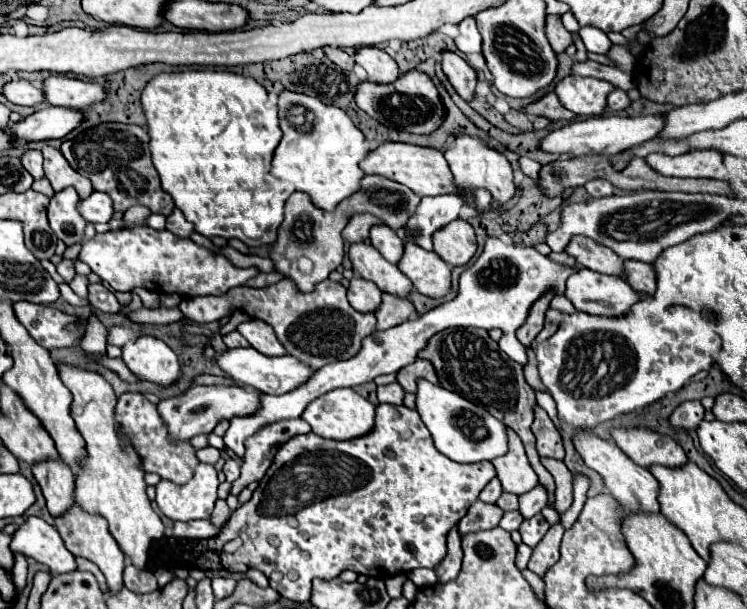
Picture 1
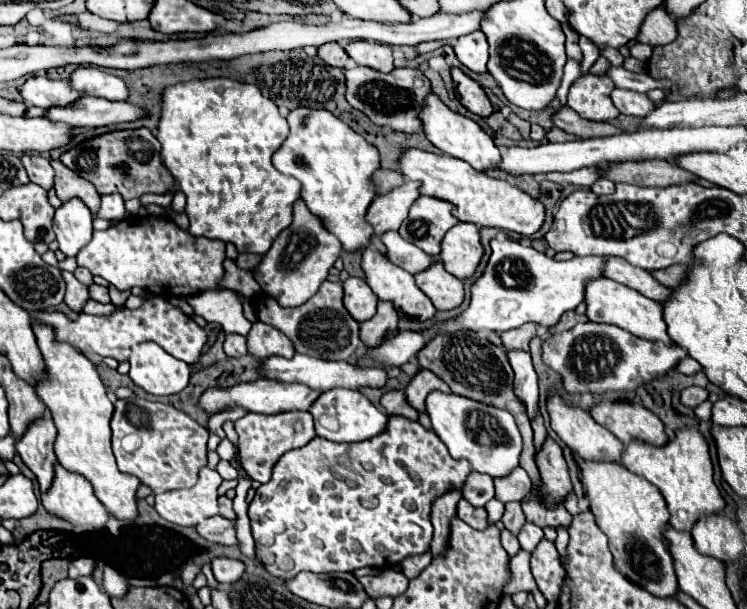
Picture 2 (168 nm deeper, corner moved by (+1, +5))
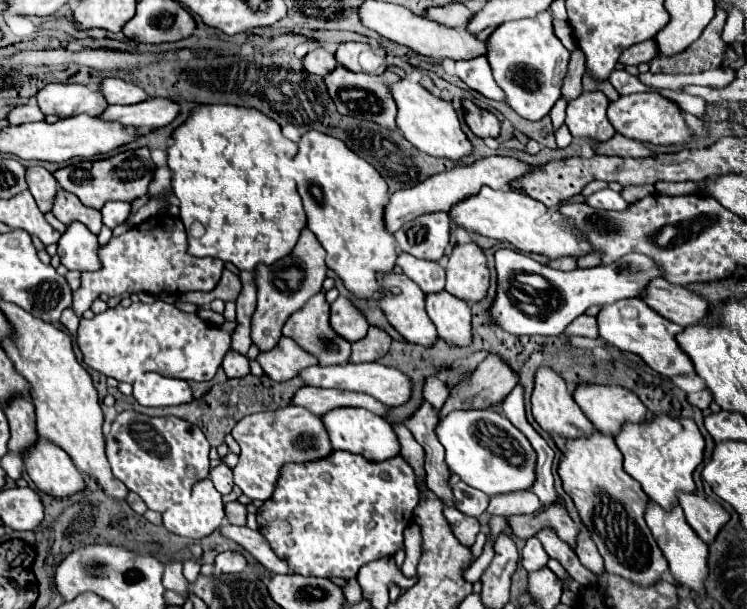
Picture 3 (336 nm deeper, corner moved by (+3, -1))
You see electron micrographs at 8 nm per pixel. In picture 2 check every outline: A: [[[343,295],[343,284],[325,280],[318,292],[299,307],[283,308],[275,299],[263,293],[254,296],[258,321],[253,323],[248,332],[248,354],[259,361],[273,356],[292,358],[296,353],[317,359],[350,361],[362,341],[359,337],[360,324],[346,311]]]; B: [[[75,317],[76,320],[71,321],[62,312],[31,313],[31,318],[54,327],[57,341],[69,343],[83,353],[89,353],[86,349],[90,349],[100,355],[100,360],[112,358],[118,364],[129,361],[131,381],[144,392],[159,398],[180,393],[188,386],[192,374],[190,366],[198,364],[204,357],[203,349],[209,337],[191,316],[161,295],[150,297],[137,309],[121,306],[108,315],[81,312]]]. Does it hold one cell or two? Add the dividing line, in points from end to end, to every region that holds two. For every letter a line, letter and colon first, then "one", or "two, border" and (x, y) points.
A: two, border (258, 320), (271, 324), (281, 330), (289, 339), (296, 352)
B: two, border (129, 360), (130, 351), (137, 344), (153, 341), (168, 353), (183, 360), (189, 366)

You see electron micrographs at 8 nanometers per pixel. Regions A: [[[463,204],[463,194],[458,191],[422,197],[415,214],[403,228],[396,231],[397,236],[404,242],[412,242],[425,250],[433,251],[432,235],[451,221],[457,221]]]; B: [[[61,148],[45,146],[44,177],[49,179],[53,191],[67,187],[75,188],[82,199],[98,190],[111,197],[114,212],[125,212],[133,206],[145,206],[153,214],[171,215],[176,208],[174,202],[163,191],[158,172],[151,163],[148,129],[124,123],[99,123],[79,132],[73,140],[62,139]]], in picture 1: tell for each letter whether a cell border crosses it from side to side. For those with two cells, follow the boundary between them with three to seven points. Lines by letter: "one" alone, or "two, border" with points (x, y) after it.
A: one
B: two, border (60, 148), (66, 161), (81, 175), (86, 177), (94, 189)

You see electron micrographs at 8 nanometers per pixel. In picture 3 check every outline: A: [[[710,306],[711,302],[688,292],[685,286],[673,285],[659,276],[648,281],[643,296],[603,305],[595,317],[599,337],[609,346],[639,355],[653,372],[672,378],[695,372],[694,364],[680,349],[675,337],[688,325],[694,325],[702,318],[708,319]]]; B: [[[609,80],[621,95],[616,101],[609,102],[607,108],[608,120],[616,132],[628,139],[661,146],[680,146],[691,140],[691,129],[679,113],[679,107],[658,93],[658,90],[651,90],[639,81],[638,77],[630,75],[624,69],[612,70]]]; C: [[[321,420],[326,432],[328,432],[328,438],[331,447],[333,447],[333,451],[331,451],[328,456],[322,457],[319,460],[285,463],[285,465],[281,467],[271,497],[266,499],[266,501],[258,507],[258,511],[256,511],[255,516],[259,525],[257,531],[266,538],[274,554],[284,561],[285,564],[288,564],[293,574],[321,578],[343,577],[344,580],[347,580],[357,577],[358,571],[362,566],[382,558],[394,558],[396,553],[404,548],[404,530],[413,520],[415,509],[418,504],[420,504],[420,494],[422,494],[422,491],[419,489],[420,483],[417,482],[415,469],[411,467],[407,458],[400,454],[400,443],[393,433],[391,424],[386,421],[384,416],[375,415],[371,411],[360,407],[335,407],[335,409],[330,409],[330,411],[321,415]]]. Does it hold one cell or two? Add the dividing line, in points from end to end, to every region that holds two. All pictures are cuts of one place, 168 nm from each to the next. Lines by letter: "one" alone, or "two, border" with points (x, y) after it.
A: two, border (638, 298), (662, 316), (676, 322), (682, 328)
B: two, border (649, 90), (623, 94), (621, 96)
C: two, border (333, 450), (341, 449), (358, 453), (370, 460), (383, 460), (396, 453), (399, 454)

